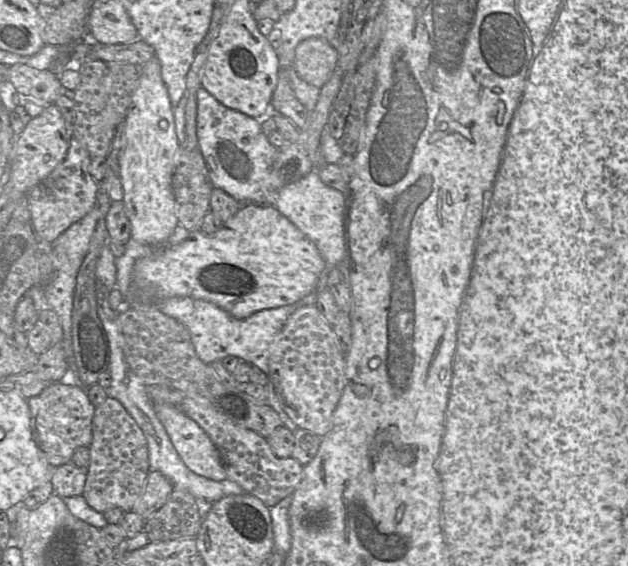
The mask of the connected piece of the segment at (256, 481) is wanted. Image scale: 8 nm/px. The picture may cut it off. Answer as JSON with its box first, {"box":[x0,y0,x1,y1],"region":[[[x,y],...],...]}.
{"box":[179,397,304,508],"region":[[[184,397],[179,408],[208,434],[219,450],[227,478],[238,483],[245,491],[259,498],[268,508],[294,493],[303,479],[304,466],[295,458],[277,457],[267,439],[257,432],[235,424],[211,404],[201,404]]]}

